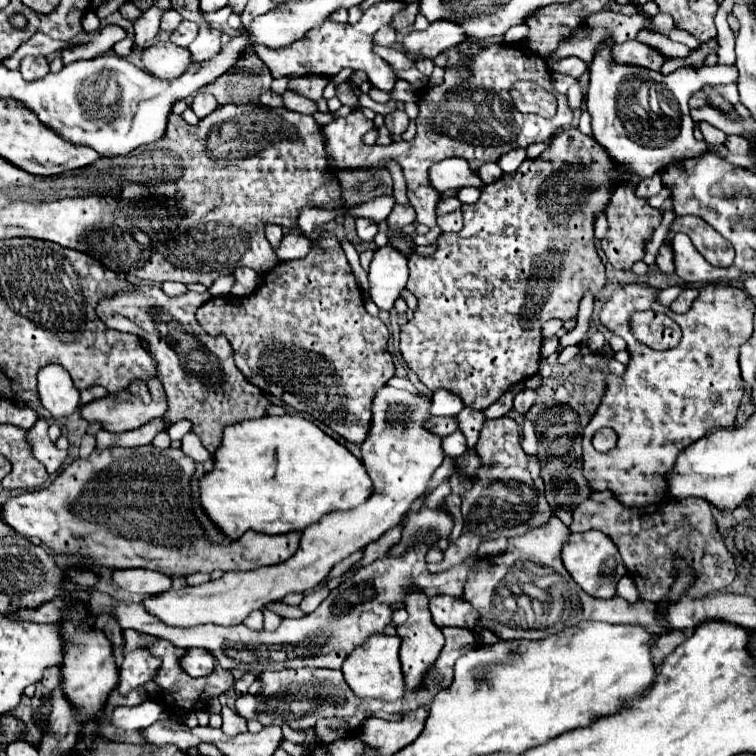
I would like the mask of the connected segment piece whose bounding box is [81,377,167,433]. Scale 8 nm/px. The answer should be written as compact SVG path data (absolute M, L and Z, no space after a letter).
M153 377L153 379L147 379L145 383L153 397L149 405L145 405L139 397L135 397L127 389L123 389L117 395L107 395L103 399L95 399L87 403L81 409L83 419L87 419L89 423L101 421L103 429L121 433L133 427L141 427L149 423L153 417L163 417L163 413L167 411L167 399L165 399L161 381Z

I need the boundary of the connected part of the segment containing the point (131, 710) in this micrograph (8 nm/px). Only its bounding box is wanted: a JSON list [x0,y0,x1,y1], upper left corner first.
[113,701,167,729]

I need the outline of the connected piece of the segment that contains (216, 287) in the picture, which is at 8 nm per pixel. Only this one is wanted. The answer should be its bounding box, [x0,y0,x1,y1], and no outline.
[208,274,235,297]

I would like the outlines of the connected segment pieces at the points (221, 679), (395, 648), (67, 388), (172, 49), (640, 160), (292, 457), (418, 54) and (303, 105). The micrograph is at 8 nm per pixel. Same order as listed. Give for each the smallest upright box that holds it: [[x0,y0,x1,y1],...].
[[125,631,235,715],[343,635,405,701],[37,365,79,419],[141,41,191,79],[587,43,737,185],[199,415,373,541],[403,21,465,61],[283,91,317,115]]

